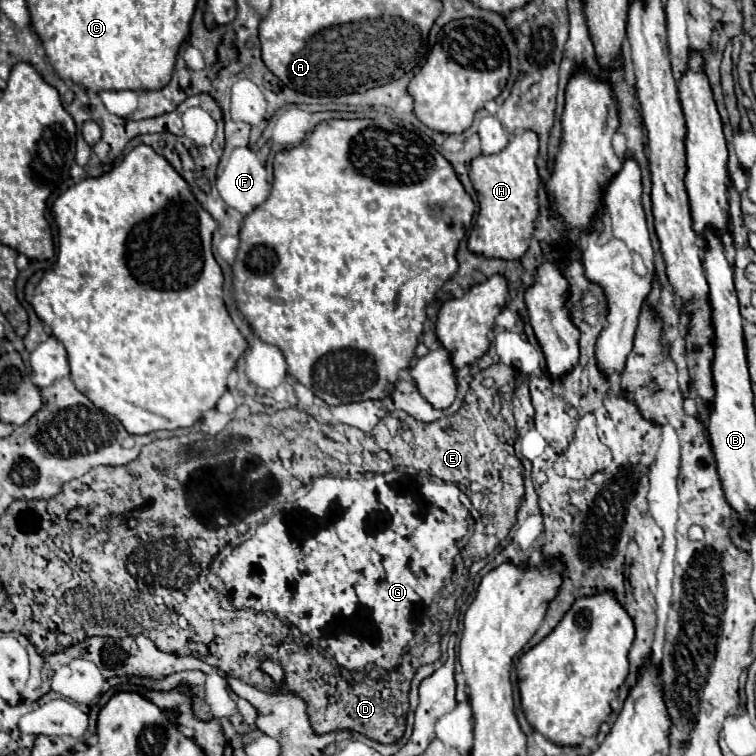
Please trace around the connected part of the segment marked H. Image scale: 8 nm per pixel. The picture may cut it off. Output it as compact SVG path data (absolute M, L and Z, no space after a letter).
M532 130L512 136L510 144L490 156L478 156L470 164L470 180L478 194L478 220L470 232L468 246L476 254L486 254L486 258L518 260L526 254L530 238L538 222L538 186L540 176L536 168L538 156L538 134Z

